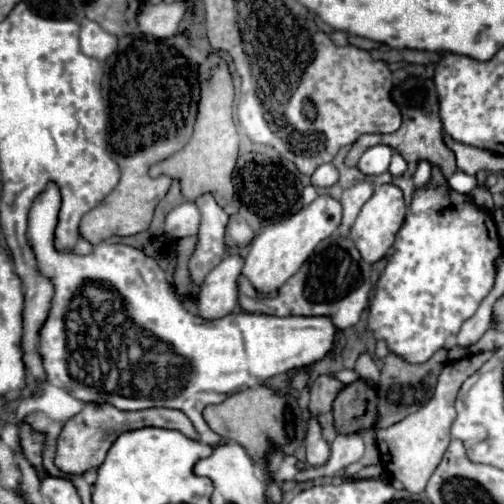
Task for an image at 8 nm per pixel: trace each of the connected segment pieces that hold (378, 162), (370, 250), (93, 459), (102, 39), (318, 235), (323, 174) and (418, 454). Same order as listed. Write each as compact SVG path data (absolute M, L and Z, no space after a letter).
M376 145L370 147L358 161L358 169L362 175L366 177L374 177L374 175L382 175L388 171L390 165L390 157L392 157L392 149L388 145Z
M396 185L376 187L372 199L362 207L360 215L356 217L356 221L354 221L352 229L350 229L350 239L354 241L354 245L360 251L364 261L376 263L376 261L384 259L392 251L392 245L396 241L396 233L404 225L404 217L406 217L406 205L404 205L402 191Z
M86 405L78 415L68 419L64 425L60 437L58 437L58 451L56 451L56 465L66 473L66 475L80 475L86 473L94 467L98 467L110 445L116 441L116 437L124 431L132 431L138 427L162 427L162 429L176 429L184 433L190 439L198 437L198 431L194 429L192 421L178 409L164 409L164 407L154 407L154 409L142 409L142 411L120 411L112 405Z
M84 19L80 25L80 47L90 57L106 59L116 49L116 37L104 31L96 21Z
M318 197L312 205L298 211L290 219L264 227L250 243L250 251L244 259L242 275L252 283L258 293L272 293L278 291L310 257L314 247L330 237L334 229L340 225L342 219L342 205L332 197Z
M330 163L320 165L320 167L310 175L310 183L312 183L314 187L332 187L332 185L338 183L338 179L340 179L340 173L338 173L338 169L336 169L334 165L330 165Z
M486 351L486 353L462 357L460 361L450 361L438 377L438 385L436 385L432 399L424 407L420 407L414 415L408 415L406 419L402 419L396 425L390 425L386 429L378 429L378 427L374 429L374 439L378 443L384 469L390 471L394 479L400 479L406 491L424 491L426 489L428 479L440 465L440 461L446 453L446 447L450 445L450 427L456 419L456 409L454 409L456 393L458 393L460 385L492 357L492 353L494 351Z

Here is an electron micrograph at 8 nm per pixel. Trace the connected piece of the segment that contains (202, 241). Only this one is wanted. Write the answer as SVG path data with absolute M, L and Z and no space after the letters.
M212 195L198 197L194 203L202 213L202 223L198 231L198 245L190 259L190 273L192 279L200 285L204 277L224 259L224 229L228 223L228 215L212 199Z

